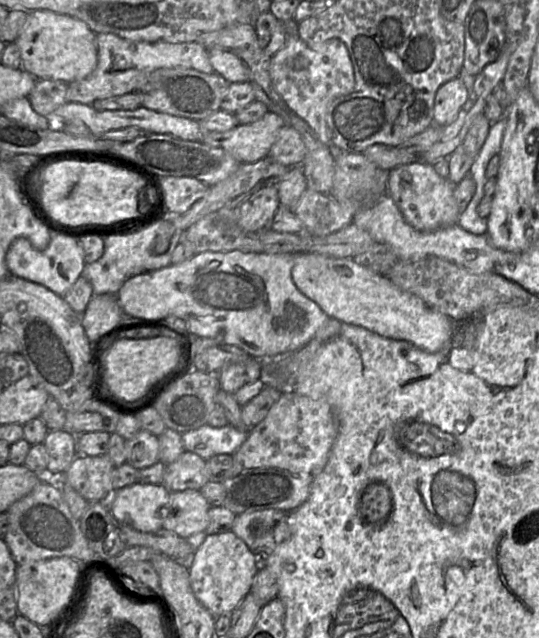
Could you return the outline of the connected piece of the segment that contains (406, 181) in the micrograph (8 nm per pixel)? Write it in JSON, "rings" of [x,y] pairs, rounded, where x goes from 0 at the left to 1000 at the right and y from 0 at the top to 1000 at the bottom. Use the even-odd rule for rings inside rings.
{"rings":[[[774,252],[722,268],[718,304],[759,353],[779,362],[803,362],[850,348],[853,332],[842,309],[844,292],[831,279],[811,271],[805,257]]]}

